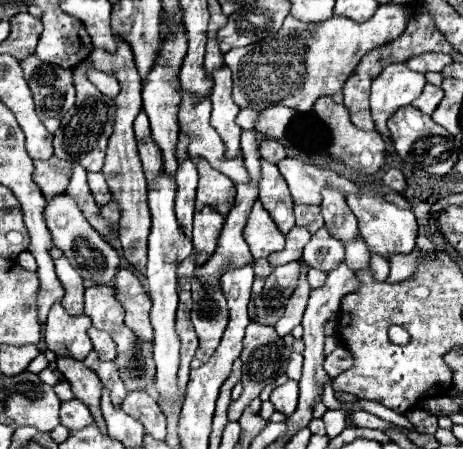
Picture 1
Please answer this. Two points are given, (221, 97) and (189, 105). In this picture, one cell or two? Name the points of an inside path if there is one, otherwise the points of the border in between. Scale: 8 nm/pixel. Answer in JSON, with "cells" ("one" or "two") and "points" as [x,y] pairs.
{"cells":"two","points":[[210,97],[212,107],[210,122],[214,130],[220,135],[222,142],[224,142],[225,159],[233,160],[241,155]]}

